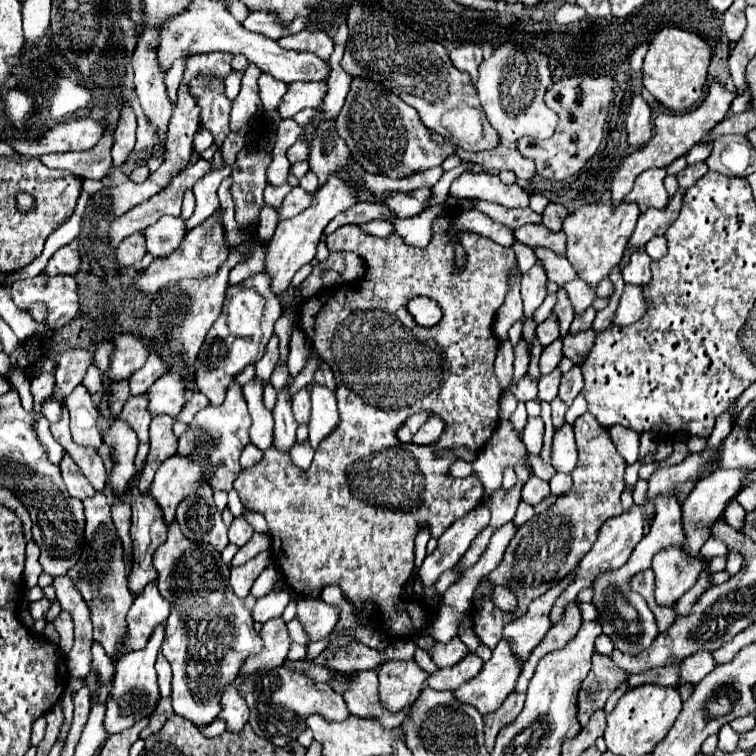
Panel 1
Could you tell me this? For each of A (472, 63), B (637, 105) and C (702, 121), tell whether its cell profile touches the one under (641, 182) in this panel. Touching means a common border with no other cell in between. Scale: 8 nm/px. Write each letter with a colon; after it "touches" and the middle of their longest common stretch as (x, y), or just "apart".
A: apart
B: apart
C: touches (638, 175)

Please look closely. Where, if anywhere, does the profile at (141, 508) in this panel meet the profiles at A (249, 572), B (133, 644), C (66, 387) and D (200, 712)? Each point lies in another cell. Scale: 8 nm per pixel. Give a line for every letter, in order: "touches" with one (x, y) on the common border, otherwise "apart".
A: apart
B: touches (144, 587)
C: apart
D: touches (155, 552)

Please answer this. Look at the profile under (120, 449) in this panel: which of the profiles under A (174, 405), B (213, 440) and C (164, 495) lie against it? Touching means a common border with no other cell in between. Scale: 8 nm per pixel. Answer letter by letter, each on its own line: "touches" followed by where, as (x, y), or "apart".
A: apart
B: apart
C: apart

